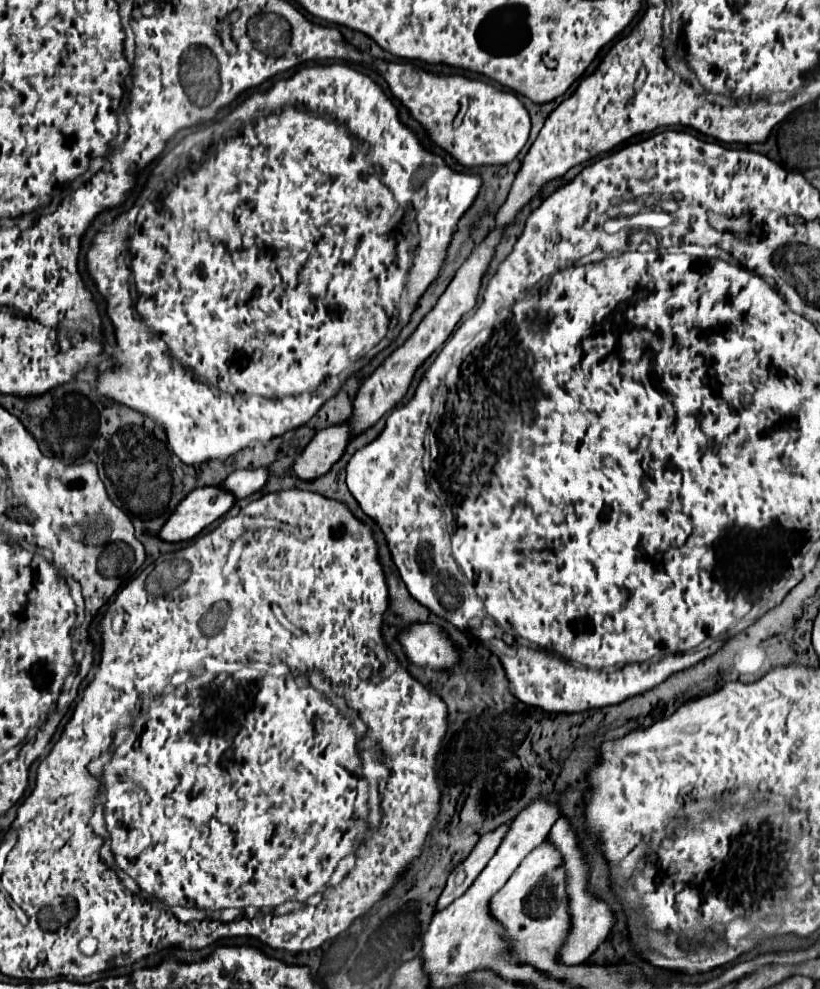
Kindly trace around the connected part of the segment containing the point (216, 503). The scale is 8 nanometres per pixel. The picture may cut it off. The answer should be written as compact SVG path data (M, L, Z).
M217 486L197 488L187 494L177 510L167 518L157 538L163 542L183 542L195 538L211 522L219 520L235 504L235 498Z

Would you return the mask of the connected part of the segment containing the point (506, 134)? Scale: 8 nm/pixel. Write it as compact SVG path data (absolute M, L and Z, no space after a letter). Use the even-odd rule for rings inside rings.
M395 62L388 64L388 68L395 70L389 70L391 78L387 78L387 84L391 86L391 90L401 90L393 96L423 126L429 140L435 146L443 148L461 166L503 166L513 162L527 144L531 130L529 112L513 92L501 92L485 82L469 80L465 76L429 74L411 64ZM463 100L467 102L465 110L461 110Z

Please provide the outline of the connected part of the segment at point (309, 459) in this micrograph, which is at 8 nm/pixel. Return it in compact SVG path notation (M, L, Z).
M343 422L341 426L333 426L329 430L317 432L311 444L291 466L293 474L301 480L315 480L323 476L341 458L349 440L351 440L351 428L347 422Z

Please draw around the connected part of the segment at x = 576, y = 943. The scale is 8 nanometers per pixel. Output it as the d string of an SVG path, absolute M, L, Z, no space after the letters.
M559 818L551 832L547 834L547 840L551 846L555 846L559 852L561 852L561 858L563 858L563 868L565 868L565 882L567 882L567 898L569 898L569 934L563 942L563 946L559 948L557 952L557 960L565 966L575 966L575 964L581 964L591 952L595 952L595 948L605 940L605 936L609 934L611 926L613 926L613 914L609 910L609 906L595 898L589 890L587 890L587 864L583 860L583 854L577 846L577 836L575 832L571 830L571 824L567 822L567 818Z

